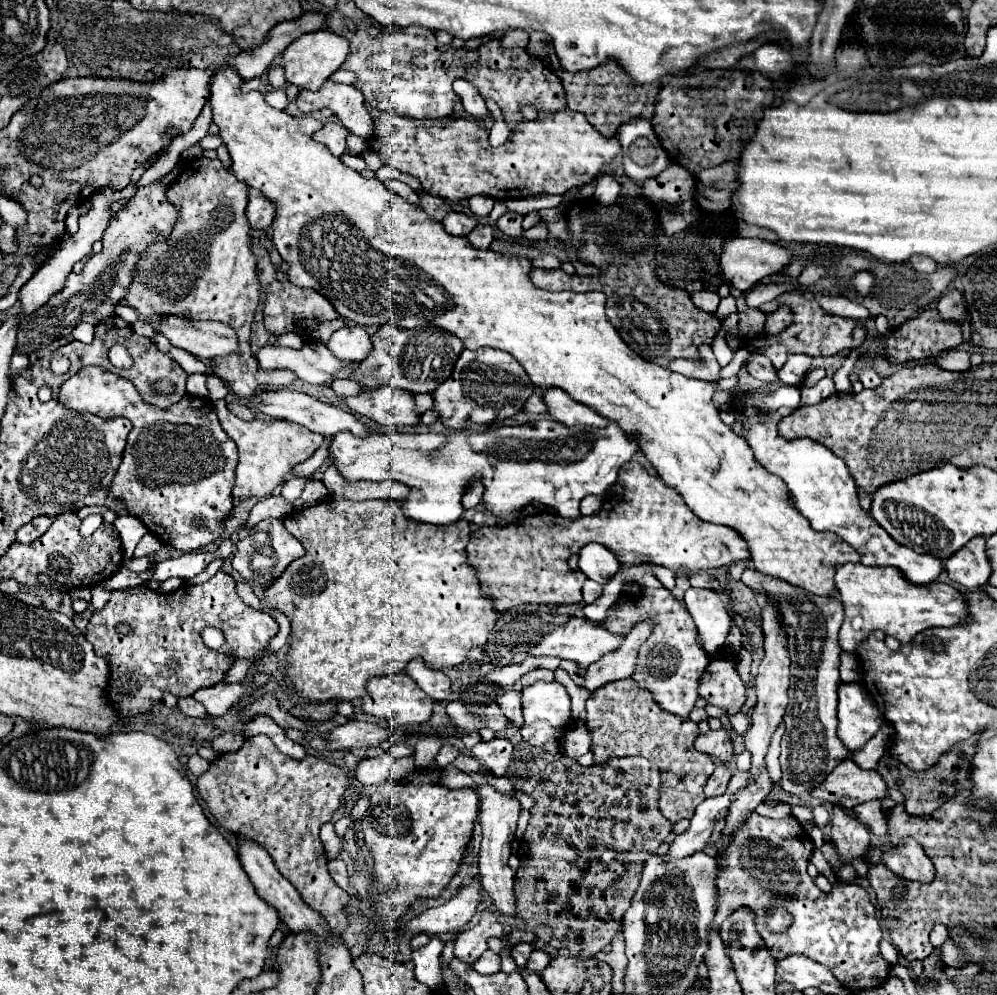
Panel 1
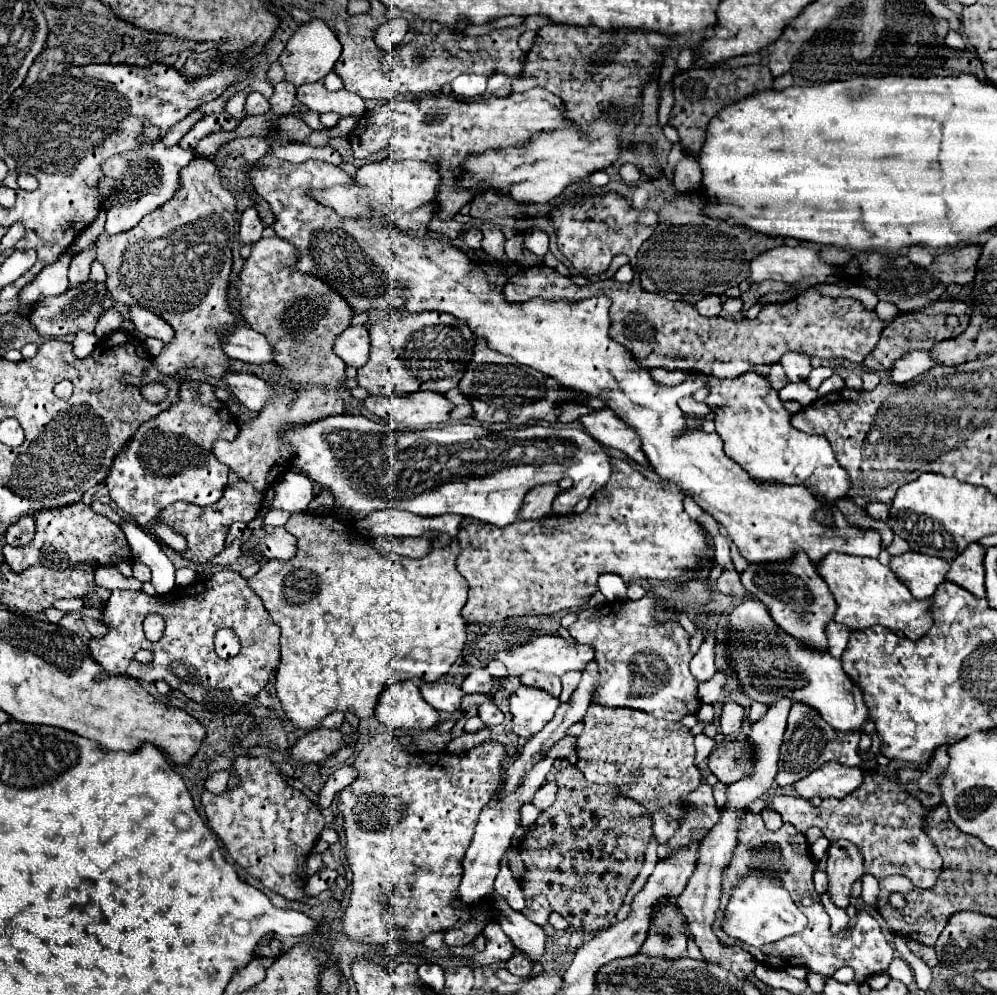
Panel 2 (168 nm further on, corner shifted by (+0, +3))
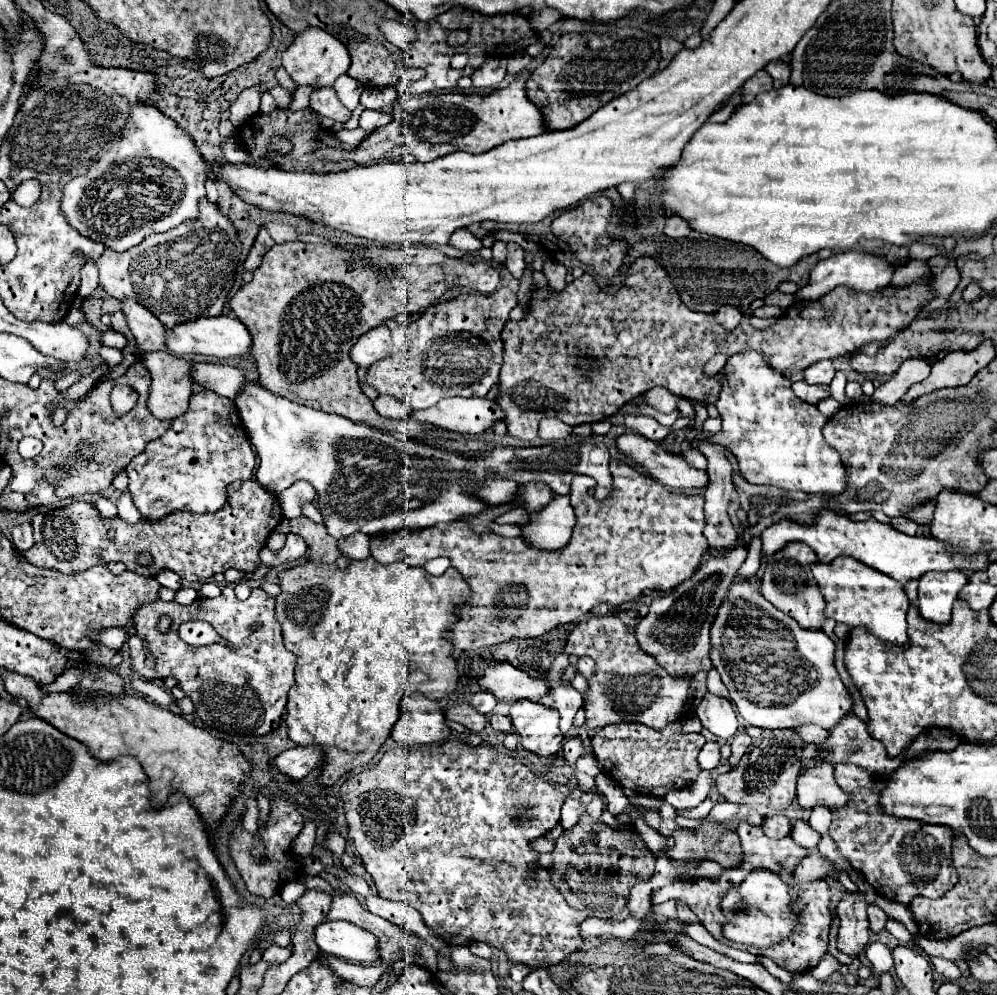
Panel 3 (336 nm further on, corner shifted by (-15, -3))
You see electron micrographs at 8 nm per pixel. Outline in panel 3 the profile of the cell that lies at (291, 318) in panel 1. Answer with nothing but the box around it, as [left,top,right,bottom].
[229,242,499,432]

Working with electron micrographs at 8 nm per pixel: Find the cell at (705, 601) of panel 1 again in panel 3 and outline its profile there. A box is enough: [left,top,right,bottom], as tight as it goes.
[695,694,739,740]

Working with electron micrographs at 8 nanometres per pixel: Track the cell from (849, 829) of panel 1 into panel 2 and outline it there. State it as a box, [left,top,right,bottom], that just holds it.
[826,840,864,908]

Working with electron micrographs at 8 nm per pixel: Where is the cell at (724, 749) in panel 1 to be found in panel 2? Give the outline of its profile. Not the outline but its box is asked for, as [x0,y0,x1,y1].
[708,740,748,786]

